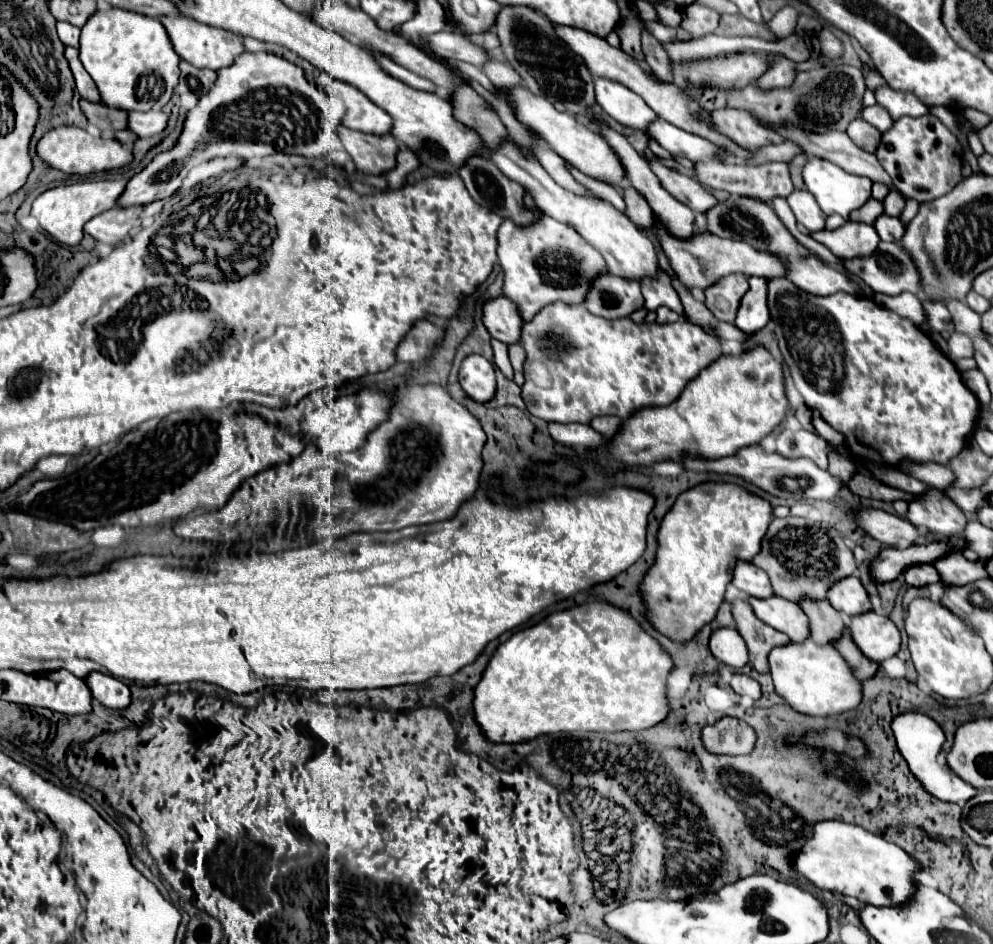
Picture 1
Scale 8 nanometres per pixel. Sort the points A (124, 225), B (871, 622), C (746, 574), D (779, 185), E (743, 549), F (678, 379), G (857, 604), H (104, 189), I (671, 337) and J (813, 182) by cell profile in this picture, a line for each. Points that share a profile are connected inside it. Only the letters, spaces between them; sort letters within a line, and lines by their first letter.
A
B
C
D
E
F I
G
H
J

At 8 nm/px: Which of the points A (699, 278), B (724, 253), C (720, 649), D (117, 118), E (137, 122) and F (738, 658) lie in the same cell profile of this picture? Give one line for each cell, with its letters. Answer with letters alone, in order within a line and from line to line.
A B
C F
D
E

